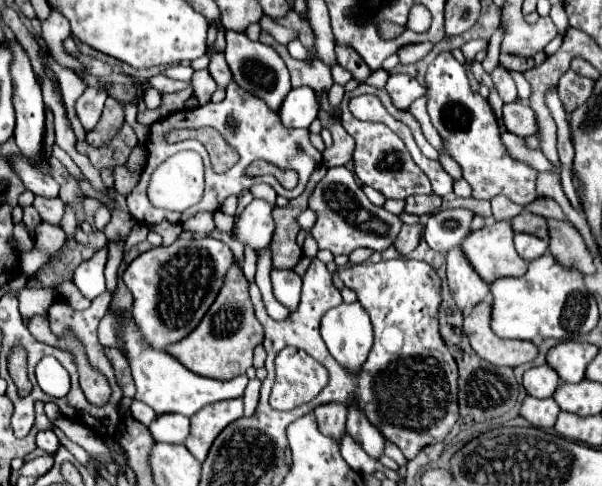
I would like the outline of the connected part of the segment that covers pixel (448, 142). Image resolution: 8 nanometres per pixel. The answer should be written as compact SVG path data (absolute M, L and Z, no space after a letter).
M440 53L426 71L428 87L428 113L432 125L444 141L444 151L462 167L464 179L472 187L474 199L492 199L494 195L506 195L510 201L526 207L536 195L536 175L538 171L518 159L514 159L500 137L498 121L488 105L478 93L472 93L464 67L452 57L452 53Z

